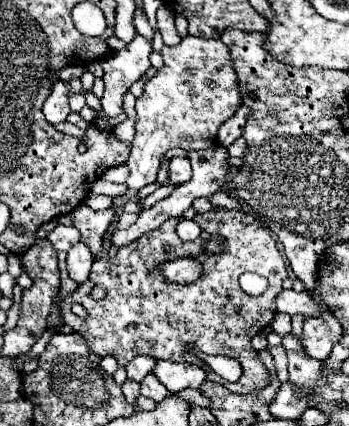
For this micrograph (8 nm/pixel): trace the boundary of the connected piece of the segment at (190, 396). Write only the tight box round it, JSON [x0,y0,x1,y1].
[172,388,210,408]

